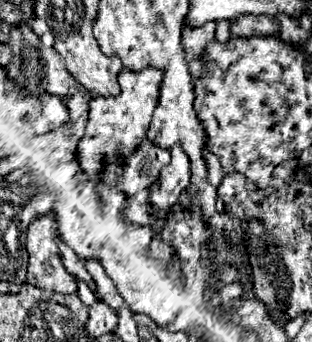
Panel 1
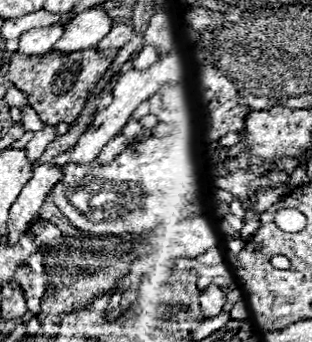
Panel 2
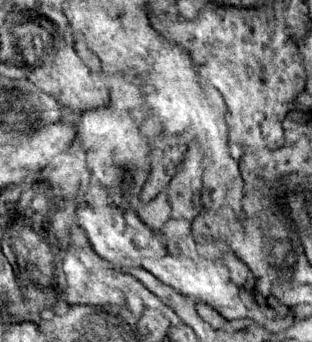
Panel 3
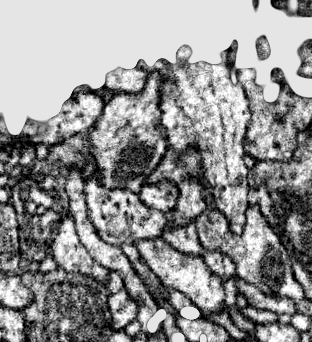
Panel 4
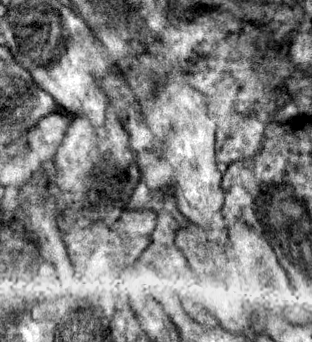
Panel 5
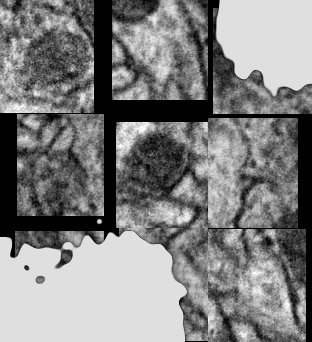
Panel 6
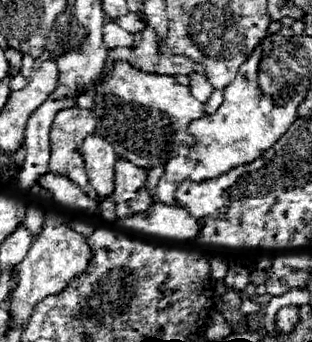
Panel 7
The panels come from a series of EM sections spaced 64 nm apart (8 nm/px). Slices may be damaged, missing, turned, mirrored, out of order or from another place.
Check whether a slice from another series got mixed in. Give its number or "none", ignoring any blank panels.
2

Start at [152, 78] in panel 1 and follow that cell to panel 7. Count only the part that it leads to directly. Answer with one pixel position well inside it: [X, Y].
[146, 116]

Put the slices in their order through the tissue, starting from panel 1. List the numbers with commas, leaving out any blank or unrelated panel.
1, 3, 4, 5, 6, 7

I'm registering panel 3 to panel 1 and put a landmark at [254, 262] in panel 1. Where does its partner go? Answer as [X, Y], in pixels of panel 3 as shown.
[296, 215]

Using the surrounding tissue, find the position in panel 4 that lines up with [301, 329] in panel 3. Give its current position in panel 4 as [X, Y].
[275, 336]

